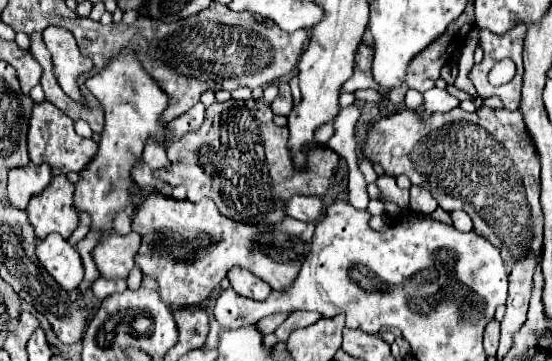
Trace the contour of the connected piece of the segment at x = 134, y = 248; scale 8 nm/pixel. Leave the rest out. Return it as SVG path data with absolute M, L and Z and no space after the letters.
M111 233L107 239L101 239L95 249L91 251L91 257L99 269L99 273L107 279L125 279L129 271L135 265L135 255L141 245L139 233L127 233L117 235Z

